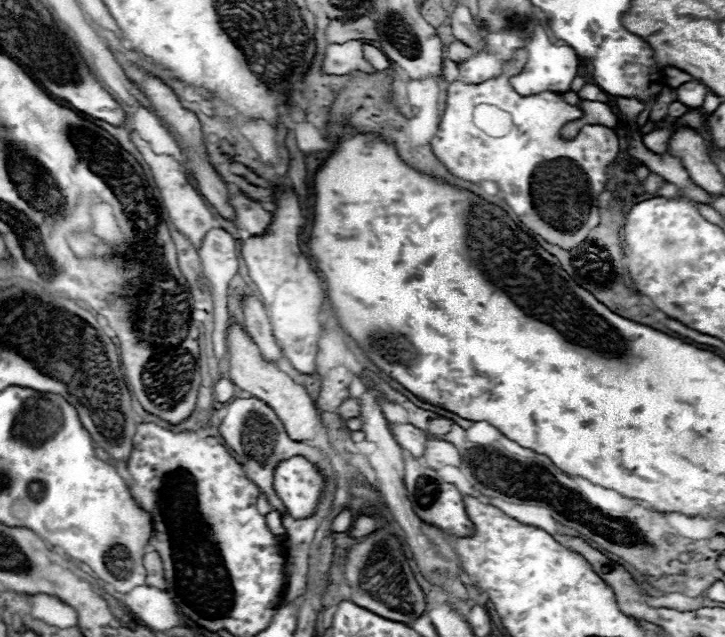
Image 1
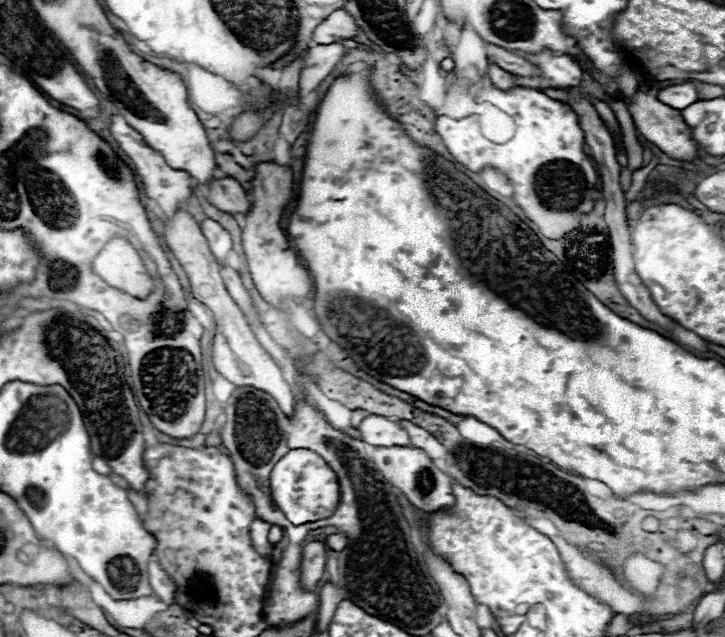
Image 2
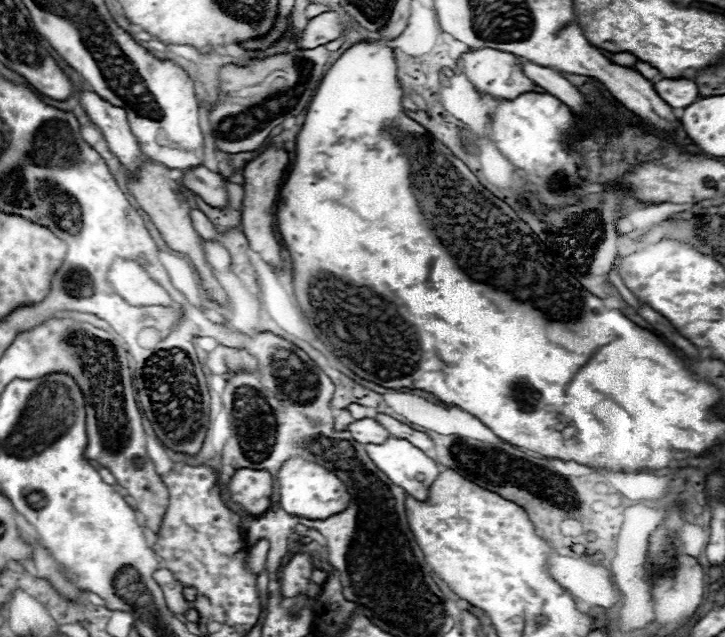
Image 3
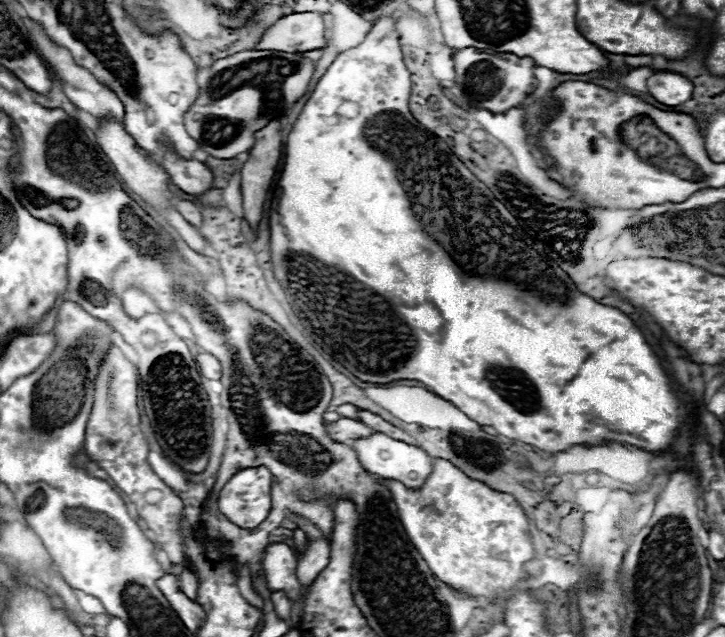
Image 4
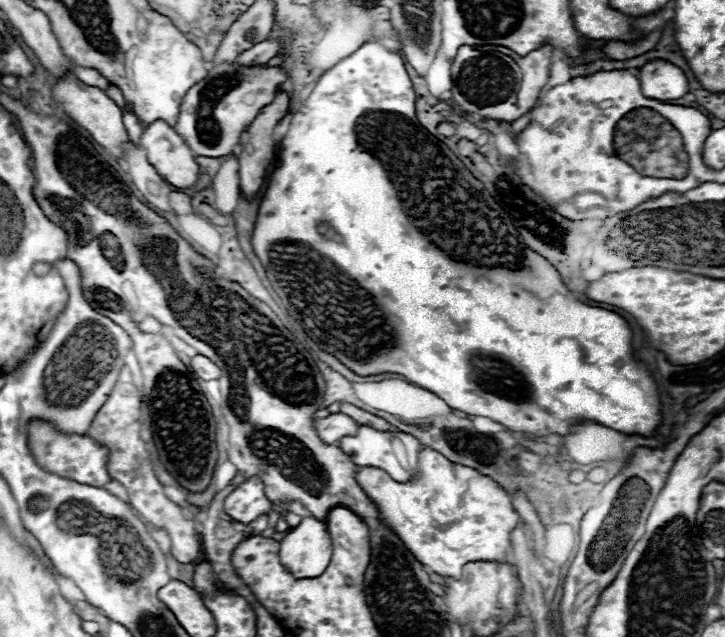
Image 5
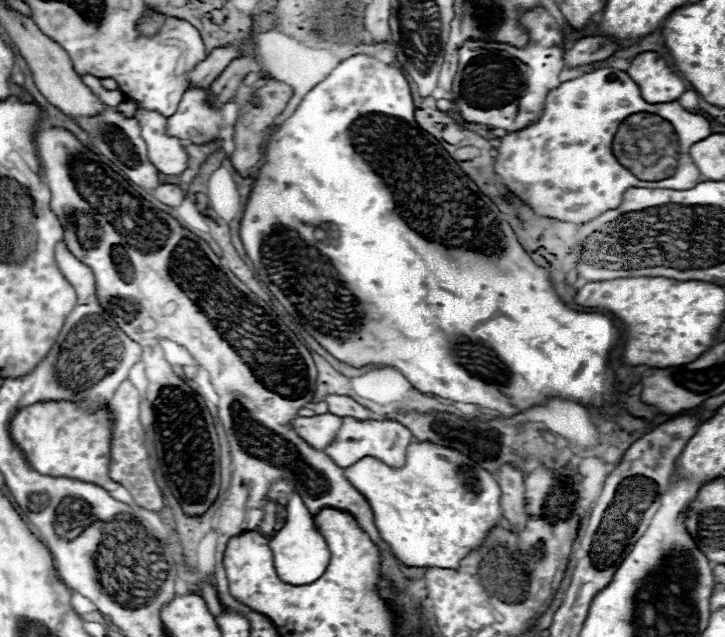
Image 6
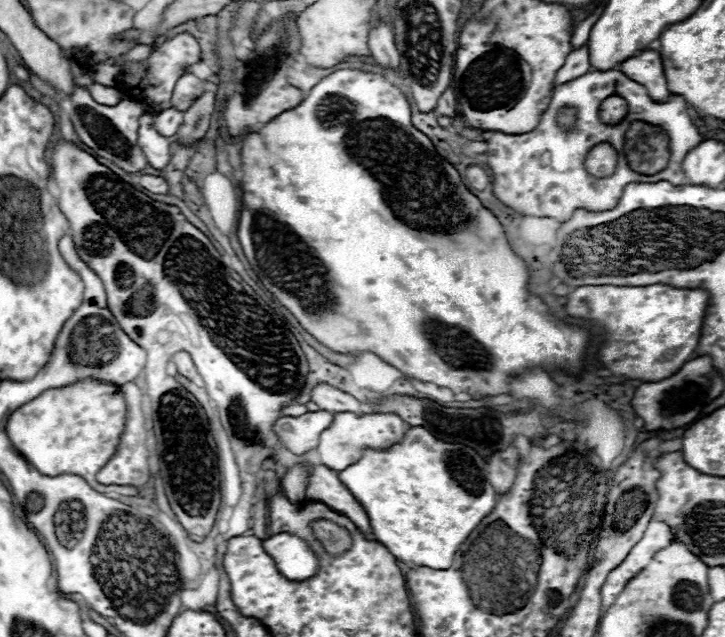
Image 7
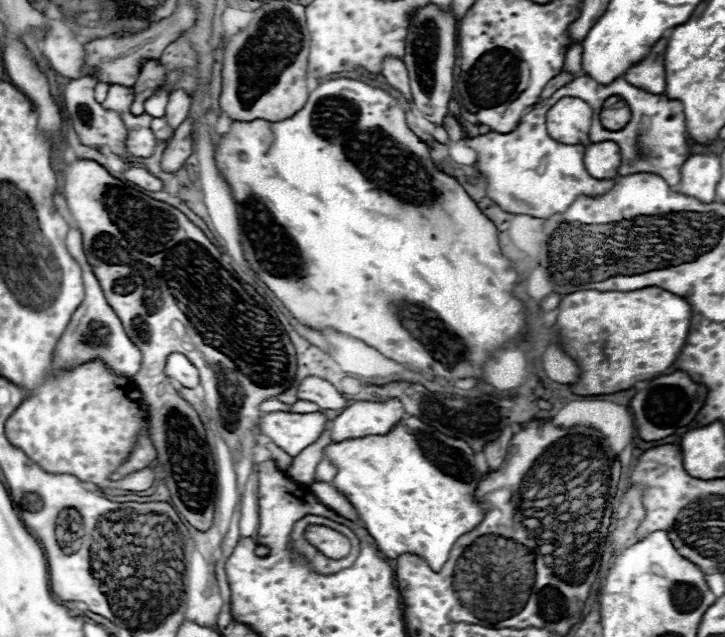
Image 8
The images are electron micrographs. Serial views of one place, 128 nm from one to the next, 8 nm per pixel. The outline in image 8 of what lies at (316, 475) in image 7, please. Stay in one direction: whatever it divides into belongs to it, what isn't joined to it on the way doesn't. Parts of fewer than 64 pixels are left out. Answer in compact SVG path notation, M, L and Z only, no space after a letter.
M324 482L312 484L312 486L310 486L310 492L312 492L324 506L332 508L336 514L340 514L340 516L344 516L344 518L348 518L348 520L352 520L352 522L358 522L358 520L360 520L358 514L356 514L356 510L354 510L352 504L348 502L348 498L346 498L342 492L338 492L332 484L324 484Z

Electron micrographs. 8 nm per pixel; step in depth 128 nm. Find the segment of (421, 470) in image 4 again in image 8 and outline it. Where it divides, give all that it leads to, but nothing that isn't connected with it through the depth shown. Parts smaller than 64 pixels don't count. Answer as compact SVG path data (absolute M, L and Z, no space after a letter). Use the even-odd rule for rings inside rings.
M396 398L388 402L356 402L332 420L330 442L388 434L404 416L406 412ZM326 454L322 456L318 468L316 468L316 480L320 482L332 482L332 478L336 476L336 466L326 458Z

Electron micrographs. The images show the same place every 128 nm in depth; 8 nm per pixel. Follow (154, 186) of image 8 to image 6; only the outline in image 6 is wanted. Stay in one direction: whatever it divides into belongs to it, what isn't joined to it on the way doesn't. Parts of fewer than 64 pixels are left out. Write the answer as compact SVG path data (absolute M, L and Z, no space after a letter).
M162 184L162 186L158 186L156 192L154 192L154 196L160 202L164 202L164 204L168 204L172 208L178 208L184 202L184 198L186 198L186 194L178 186L174 186L174 184Z

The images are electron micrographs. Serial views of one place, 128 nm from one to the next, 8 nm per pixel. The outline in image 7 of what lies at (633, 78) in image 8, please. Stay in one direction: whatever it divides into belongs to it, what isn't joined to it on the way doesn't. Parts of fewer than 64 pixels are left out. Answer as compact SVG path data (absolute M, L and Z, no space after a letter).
M644 50L642 54L624 60L618 66L618 70L624 72L630 80L642 84L652 100L664 102L670 98L670 90L666 84L666 76L664 76L664 68L658 52Z

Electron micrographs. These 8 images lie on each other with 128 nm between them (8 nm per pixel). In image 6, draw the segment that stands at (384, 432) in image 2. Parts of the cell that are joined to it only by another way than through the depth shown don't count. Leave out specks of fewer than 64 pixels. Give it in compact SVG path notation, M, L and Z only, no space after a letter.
M320 414L320 416L310 416L310 418L300 416L292 424L294 424L296 432L310 446L322 450L322 448L326 448L334 440L336 432L342 426L342 418L340 416L332 416L332 414Z

